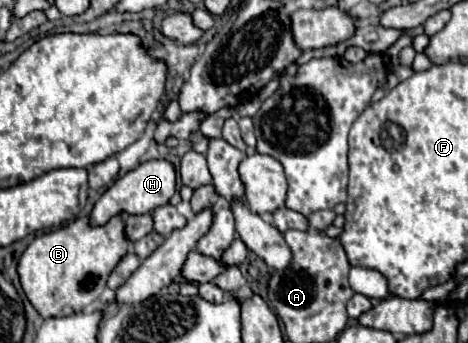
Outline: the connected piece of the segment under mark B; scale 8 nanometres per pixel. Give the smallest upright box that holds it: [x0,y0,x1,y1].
[18,215,128,319]

